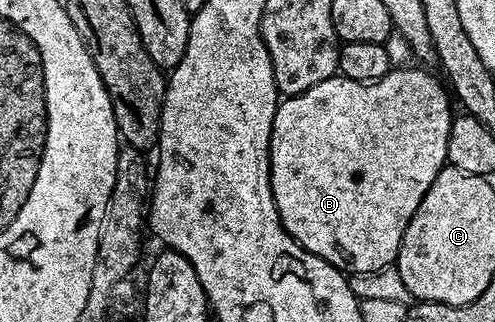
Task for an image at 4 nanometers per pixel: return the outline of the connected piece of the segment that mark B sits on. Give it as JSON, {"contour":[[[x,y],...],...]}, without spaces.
{"contour":[[[393,68],[376,82],[359,82],[339,76],[327,78],[322,80],[322,84],[314,84],[314,88],[306,88],[306,92],[285,97],[277,105],[276,115],[272,121],[272,139],[268,145],[268,159],[270,160],[270,184],[274,204],[278,208],[278,216],[286,232],[290,232],[290,236],[302,249],[309,250],[314,256],[326,260],[348,274],[387,270],[395,263],[398,248],[402,244],[402,236],[414,212],[418,212],[418,204],[422,204],[422,196],[430,192],[430,184],[434,184],[434,176],[438,176],[438,172],[448,161],[448,141],[454,117],[453,99],[445,83],[439,77],[436,79],[428,71],[431,69],[408,69],[412,68]]]}

